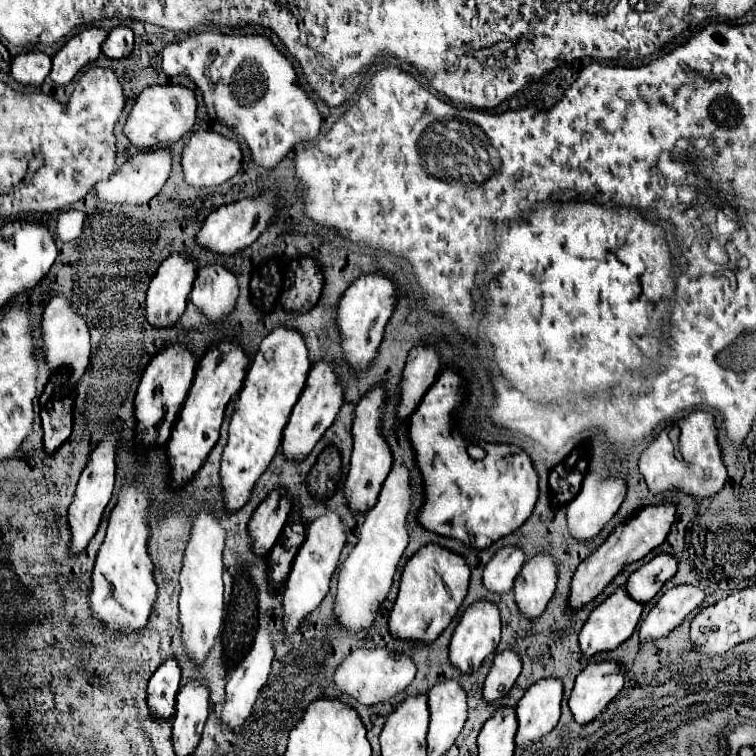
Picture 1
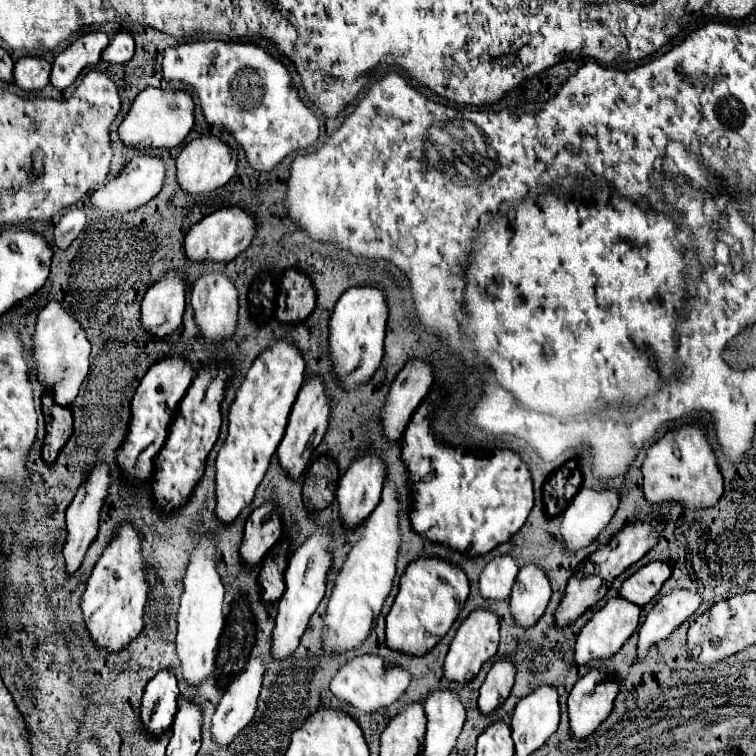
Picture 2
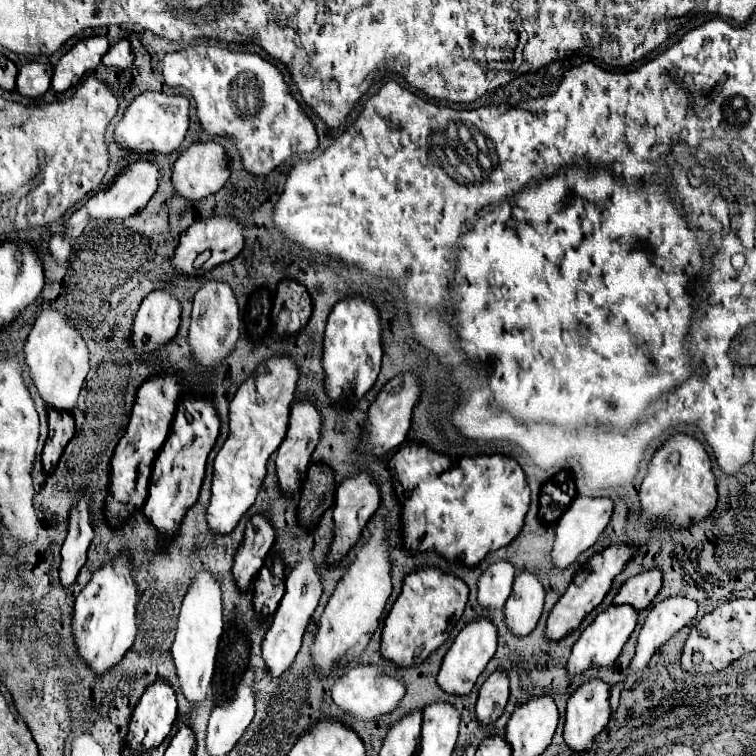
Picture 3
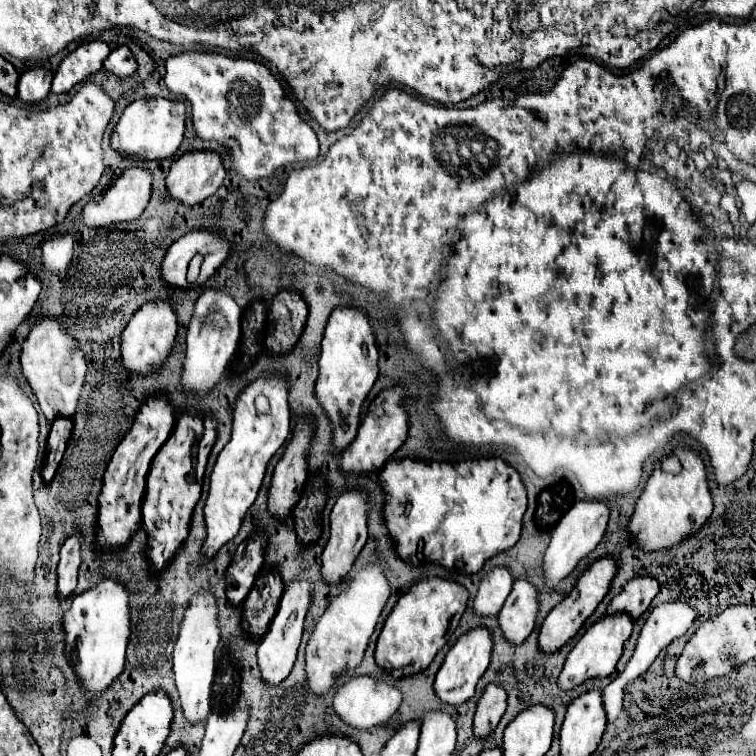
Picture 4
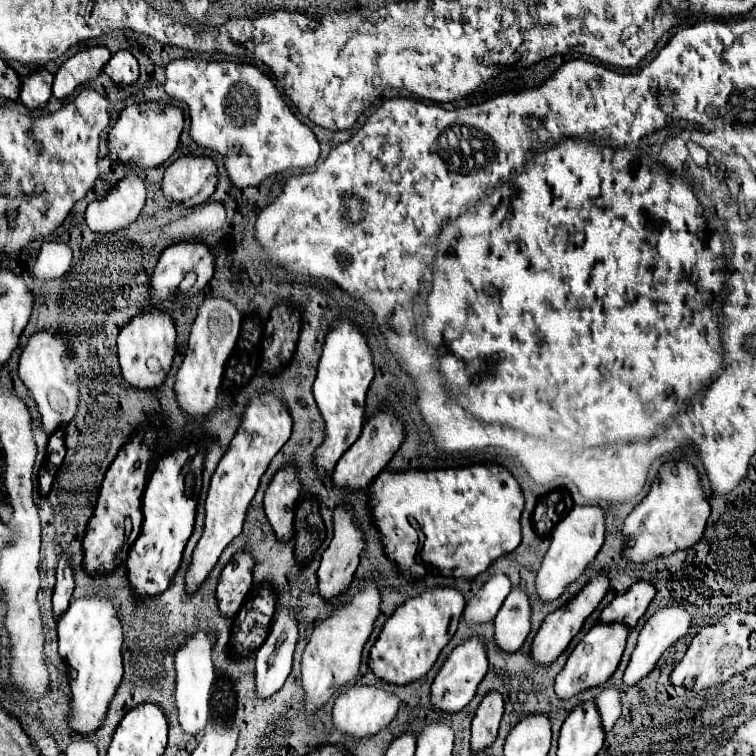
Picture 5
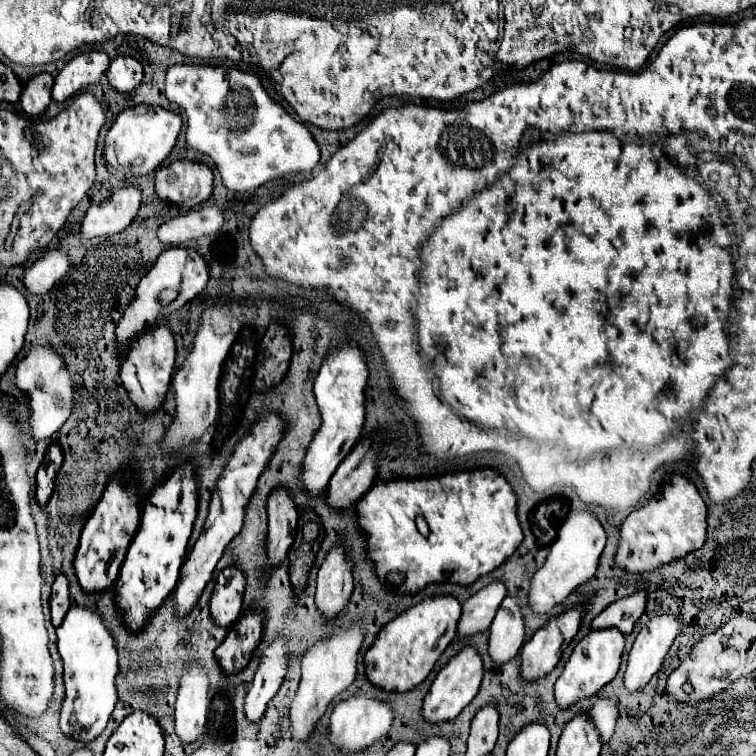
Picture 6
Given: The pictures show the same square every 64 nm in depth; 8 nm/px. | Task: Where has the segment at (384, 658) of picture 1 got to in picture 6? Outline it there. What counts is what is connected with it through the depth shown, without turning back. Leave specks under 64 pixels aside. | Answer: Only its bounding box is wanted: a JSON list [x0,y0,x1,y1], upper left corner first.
[330,694,394,752]

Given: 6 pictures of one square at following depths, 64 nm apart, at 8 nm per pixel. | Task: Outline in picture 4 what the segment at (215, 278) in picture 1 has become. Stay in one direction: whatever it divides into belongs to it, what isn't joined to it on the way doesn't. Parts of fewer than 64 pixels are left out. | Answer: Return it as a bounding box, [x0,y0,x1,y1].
[182,288,240,392]

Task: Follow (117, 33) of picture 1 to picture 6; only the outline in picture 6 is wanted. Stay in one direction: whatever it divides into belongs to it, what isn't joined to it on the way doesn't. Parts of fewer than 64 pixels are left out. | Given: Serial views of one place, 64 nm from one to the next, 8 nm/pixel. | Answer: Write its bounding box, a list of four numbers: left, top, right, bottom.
[106,56,142,92]

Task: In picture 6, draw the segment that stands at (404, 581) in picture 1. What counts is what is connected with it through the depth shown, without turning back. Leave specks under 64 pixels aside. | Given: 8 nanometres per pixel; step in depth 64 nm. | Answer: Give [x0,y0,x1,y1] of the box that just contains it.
[364,596,462,690]

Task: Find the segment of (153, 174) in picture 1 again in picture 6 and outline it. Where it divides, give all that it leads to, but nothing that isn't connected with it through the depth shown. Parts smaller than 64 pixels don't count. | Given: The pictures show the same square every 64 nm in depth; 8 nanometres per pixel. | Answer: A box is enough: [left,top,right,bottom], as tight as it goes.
[82,186,142,238]

